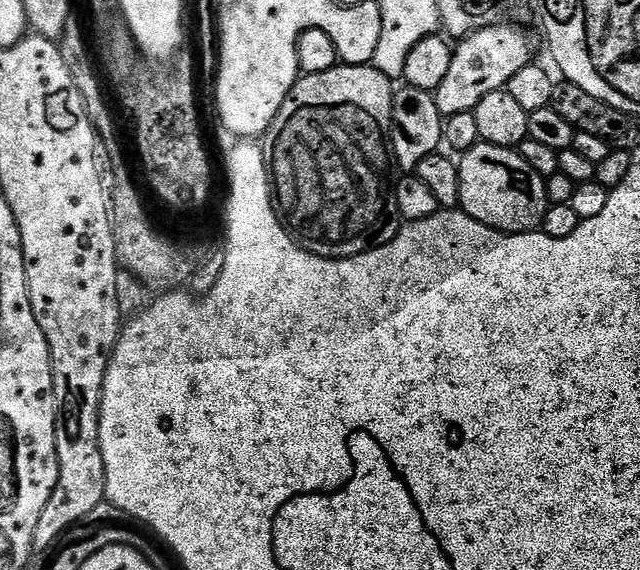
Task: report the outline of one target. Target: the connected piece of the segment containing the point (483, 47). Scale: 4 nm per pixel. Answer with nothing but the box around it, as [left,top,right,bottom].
[434,22,533,117]

